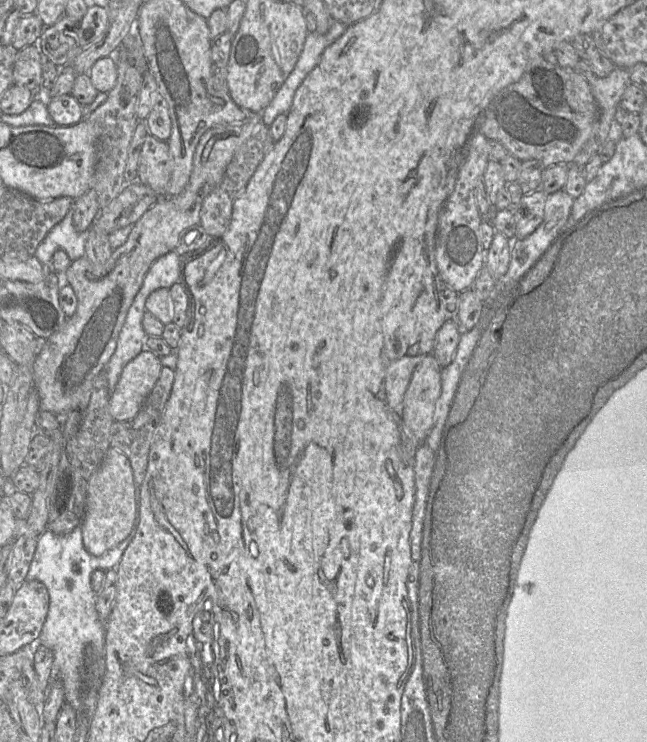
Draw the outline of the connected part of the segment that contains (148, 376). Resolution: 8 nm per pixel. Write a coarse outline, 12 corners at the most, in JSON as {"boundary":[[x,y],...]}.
{"boundary":[[148,349],[122,370],[110,396],[114,421],[133,419],[159,379]]}

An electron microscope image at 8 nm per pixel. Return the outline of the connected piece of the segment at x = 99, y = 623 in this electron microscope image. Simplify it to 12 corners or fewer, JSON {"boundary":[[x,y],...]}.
{"boundary":[[81,527],[39,537],[26,580],[45,585],[38,642],[64,701],[89,725],[105,672],[91,574],[116,569],[136,534],[102,556]]}

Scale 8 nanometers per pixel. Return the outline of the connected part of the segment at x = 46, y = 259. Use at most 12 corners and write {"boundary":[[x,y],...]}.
{"boundary":[[73,205],[47,233],[35,257],[50,267],[64,250],[70,260],[85,255],[87,231],[73,225]]}

